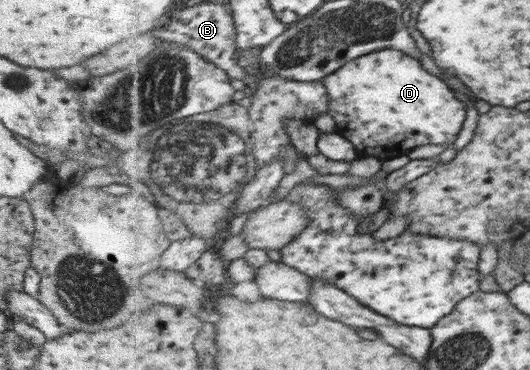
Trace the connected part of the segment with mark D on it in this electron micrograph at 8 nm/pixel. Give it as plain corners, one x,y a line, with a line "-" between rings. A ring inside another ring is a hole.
396,48
379,50
349,61
322,81
330,98
329,114
334,119
335,131
356,146
360,158
374,156
384,162
406,155
415,146
452,145
467,118
465,104
455,98
453,90
443,80
429,74
418,58

